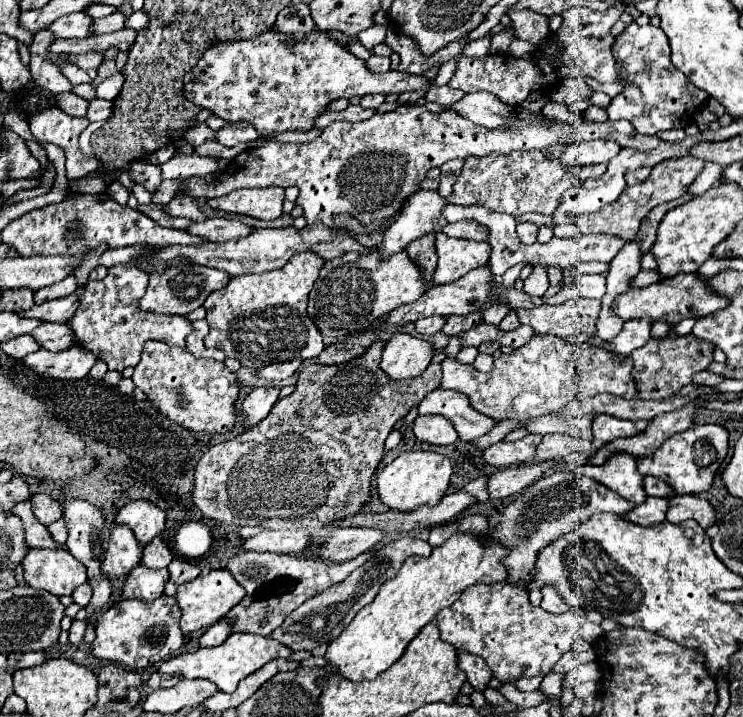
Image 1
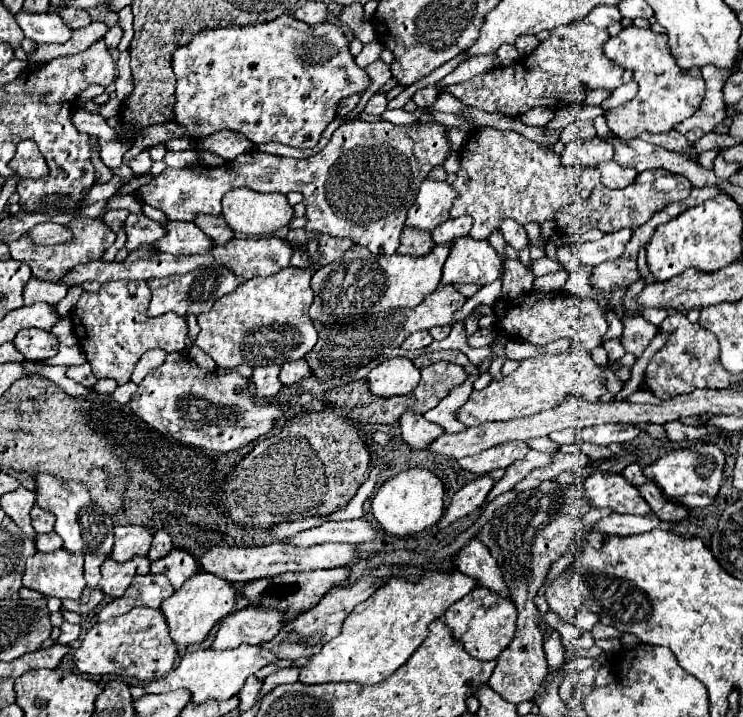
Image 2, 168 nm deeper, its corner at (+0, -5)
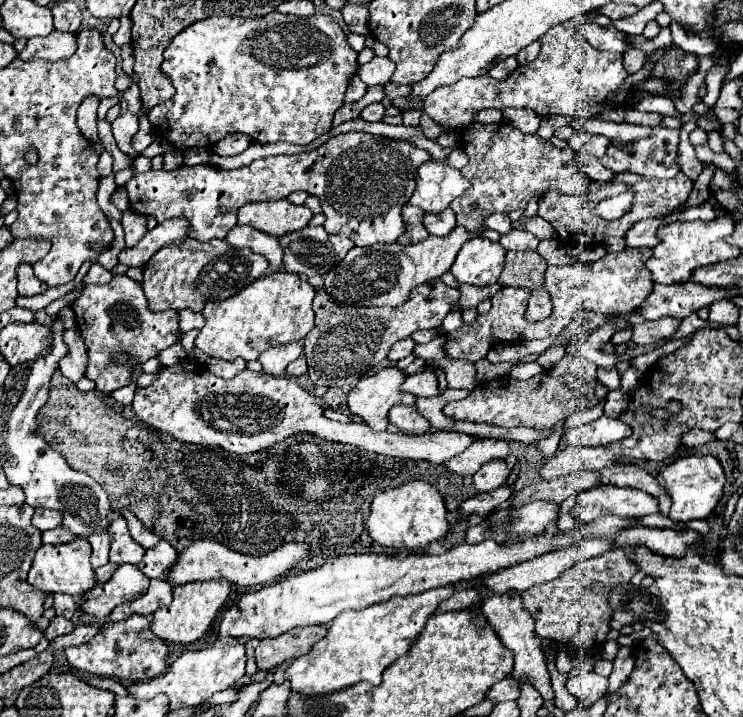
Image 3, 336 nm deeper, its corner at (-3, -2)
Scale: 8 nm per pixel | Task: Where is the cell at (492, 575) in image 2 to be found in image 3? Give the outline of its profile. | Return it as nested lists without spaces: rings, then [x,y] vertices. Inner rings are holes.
[[[492,593],[492,597],[484,597],[482,613],[488,619],[490,627],[498,633],[500,641],[514,653],[514,671],[516,677],[526,677],[544,699],[554,699],[554,691],[550,685],[550,675],[544,665],[544,653],[540,649],[540,639],[536,639],[532,629],[532,615],[520,605],[520,593]]]

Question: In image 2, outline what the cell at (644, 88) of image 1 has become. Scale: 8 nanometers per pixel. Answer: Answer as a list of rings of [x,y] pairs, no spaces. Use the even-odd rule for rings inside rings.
[[[629,26],[603,44],[603,54],[615,64],[629,68],[633,72],[633,80],[639,84],[639,92],[633,100],[623,106],[611,108],[605,116],[609,128],[617,138],[637,138],[641,132],[669,132],[677,122],[683,122],[685,118],[693,116],[701,106],[705,82],[699,74],[699,68],[693,68],[689,72],[677,68],[677,62],[673,60],[673,54],[667,44],[667,36],[655,34],[649,28]]]

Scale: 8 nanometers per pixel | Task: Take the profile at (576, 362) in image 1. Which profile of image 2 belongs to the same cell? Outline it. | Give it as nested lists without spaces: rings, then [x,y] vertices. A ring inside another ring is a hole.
[[[573,350],[569,354],[539,354],[535,358],[521,360],[519,368],[513,374],[497,382],[489,382],[485,390],[471,392],[465,406],[455,410],[455,416],[465,426],[477,426],[489,420],[513,420],[533,416],[541,410],[563,404],[567,396],[579,396],[587,402],[597,402],[599,396],[605,392],[605,376],[587,350]]]

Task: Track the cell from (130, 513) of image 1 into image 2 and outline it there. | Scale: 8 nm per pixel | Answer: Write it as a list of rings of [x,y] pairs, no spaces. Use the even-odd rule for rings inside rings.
[[[115,526],[115,546],[111,558],[127,562],[133,556],[147,556],[151,546],[153,530],[143,526]]]

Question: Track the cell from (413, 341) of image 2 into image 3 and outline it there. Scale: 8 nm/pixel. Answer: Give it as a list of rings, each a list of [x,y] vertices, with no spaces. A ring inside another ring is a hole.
[[[408,337],[408,339],[404,339],[404,341],[398,341],[398,343],[392,345],[392,351],[388,353],[388,359],[400,361],[400,359],[404,359],[406,355],[410,355],[410,353],[414,351],[414,347],[416,347],[416,343],[414,343],[412,337]]]

